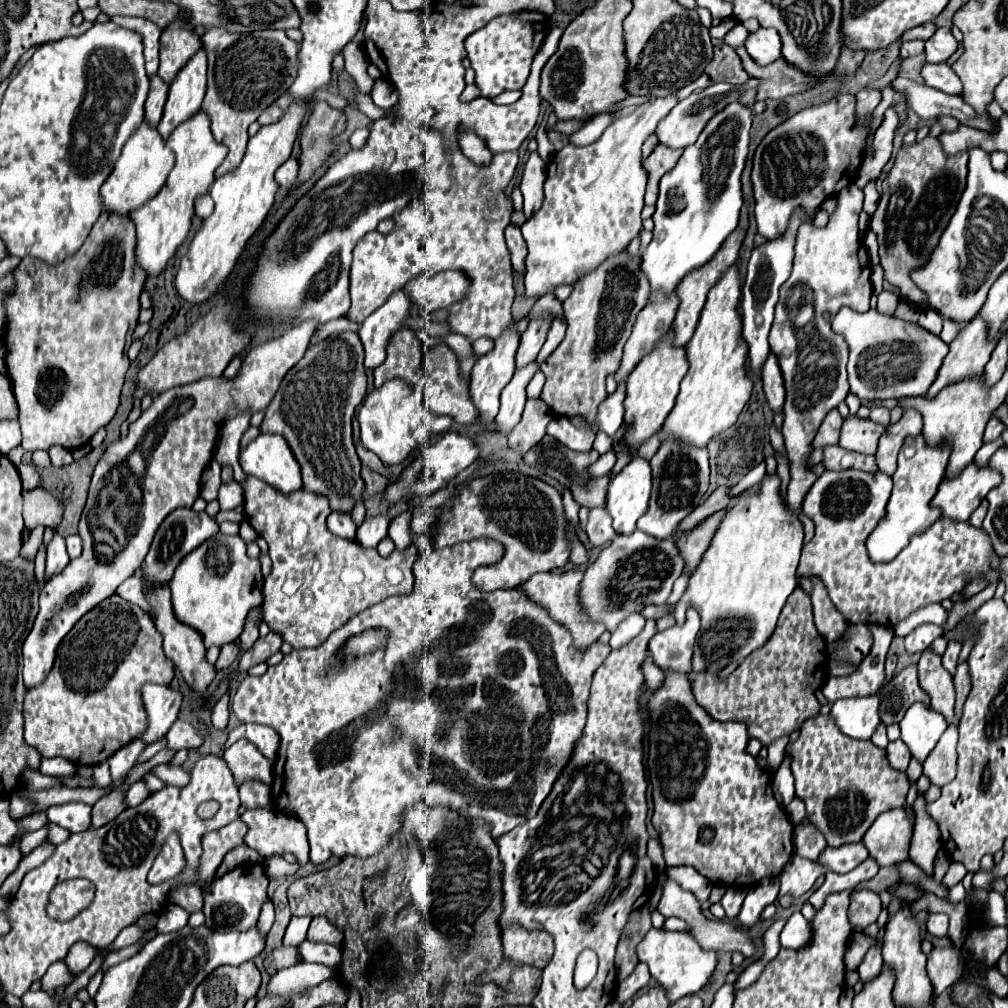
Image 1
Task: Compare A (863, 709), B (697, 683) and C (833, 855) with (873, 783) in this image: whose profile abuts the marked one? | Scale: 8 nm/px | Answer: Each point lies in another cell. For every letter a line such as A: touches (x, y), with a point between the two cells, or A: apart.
A: touches (844, 733)
B: touches (807, 718)
C: touches (843, 845)

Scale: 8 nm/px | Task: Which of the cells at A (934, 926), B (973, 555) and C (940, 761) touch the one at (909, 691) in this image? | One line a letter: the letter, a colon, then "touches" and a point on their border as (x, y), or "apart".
A: apart
B: apart
C: apart

